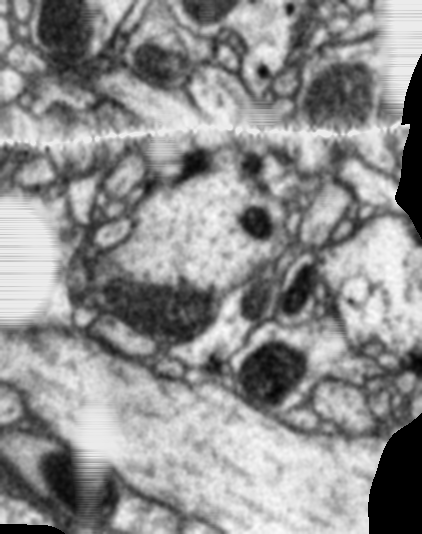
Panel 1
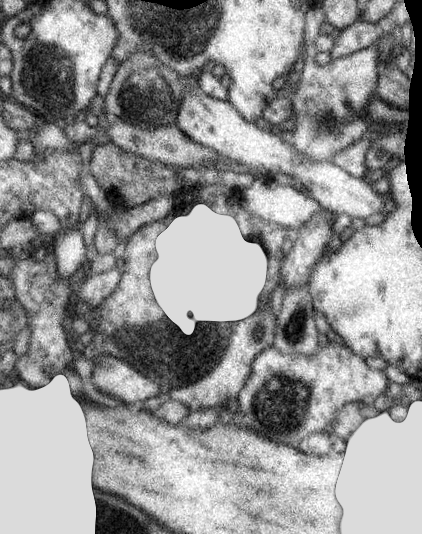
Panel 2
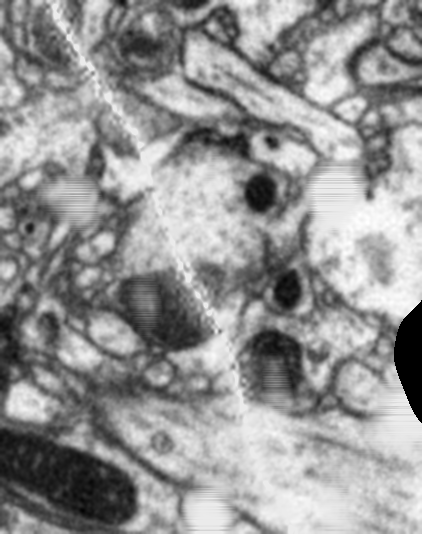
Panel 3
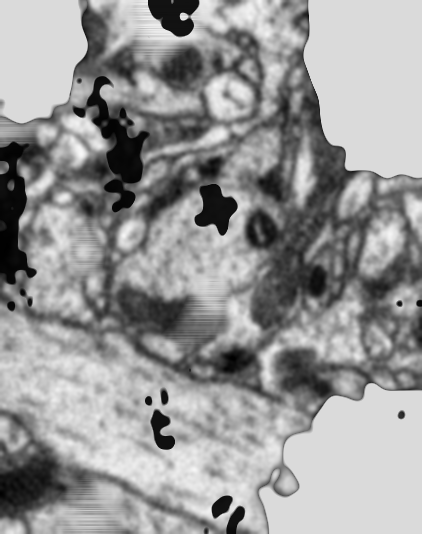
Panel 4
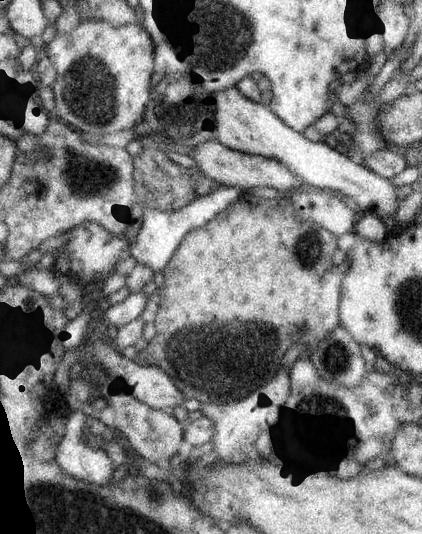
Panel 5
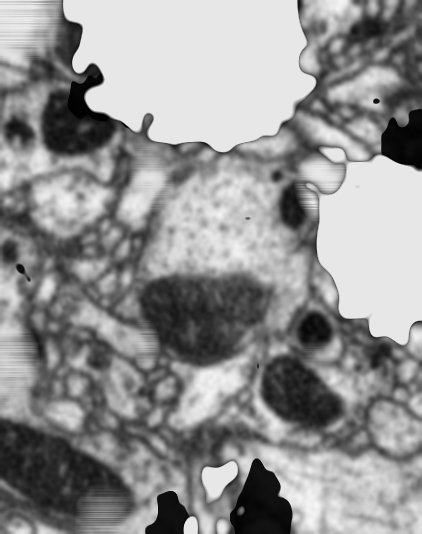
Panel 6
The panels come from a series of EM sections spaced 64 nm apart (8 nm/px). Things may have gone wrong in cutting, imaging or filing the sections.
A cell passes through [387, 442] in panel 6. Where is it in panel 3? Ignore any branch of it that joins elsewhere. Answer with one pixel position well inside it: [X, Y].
[360, 389]

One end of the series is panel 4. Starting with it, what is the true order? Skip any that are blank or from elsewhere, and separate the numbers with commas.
4, 1, 2, 3, 5, 6

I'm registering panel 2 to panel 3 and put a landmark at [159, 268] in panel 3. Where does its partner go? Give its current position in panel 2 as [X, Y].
[155, 311]

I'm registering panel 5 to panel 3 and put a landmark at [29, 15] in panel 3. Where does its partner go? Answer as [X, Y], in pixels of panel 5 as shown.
[57, 76]

